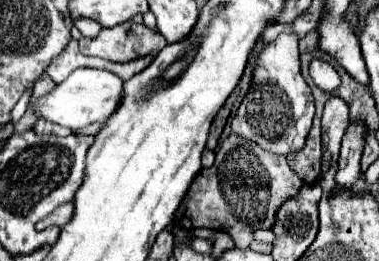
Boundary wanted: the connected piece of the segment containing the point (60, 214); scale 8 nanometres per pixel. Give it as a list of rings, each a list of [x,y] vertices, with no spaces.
[[[67,203],[67,205],[55,209],[55,213],[49,219],[45,219],[45,225],[59,225],[61,227],[61,225],[69,223],[71,217],[73,217],[73,205]]]

